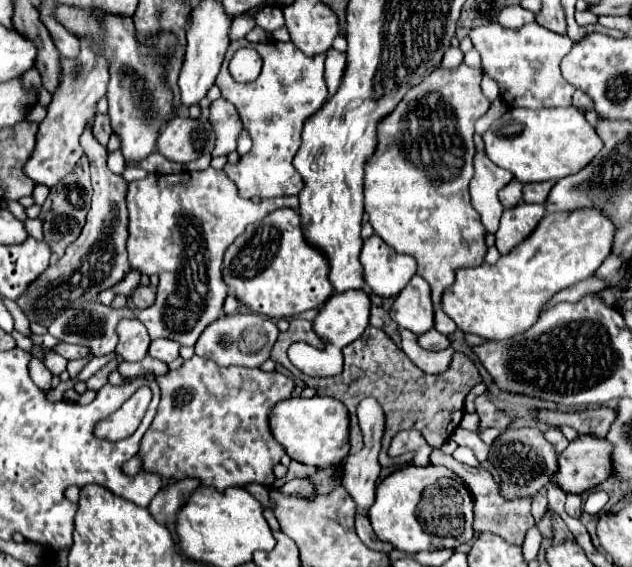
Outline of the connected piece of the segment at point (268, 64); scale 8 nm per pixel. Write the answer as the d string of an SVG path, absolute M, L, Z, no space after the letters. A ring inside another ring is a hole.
M248 40L232 42L222 64L222 72L216 78L216 86L222 90L222 98L232 102L240 114L244 128L252 136L252 150L240 158L236 166L226 164L224 172L236 182L238 194L242 198L276 198L298 194L302 188L302 178L292 166L292 158L300 148L300 134L304 120L320 110L326 100L326 82L324 82L324 58L322 54L304 56L303 52L292 46L292 42L264 42L252 44ZM242 48L254 48L262 60L262 74L250 84L238 84L230 78L228 62L232 54ZM288 76L288 80L286 80Z

